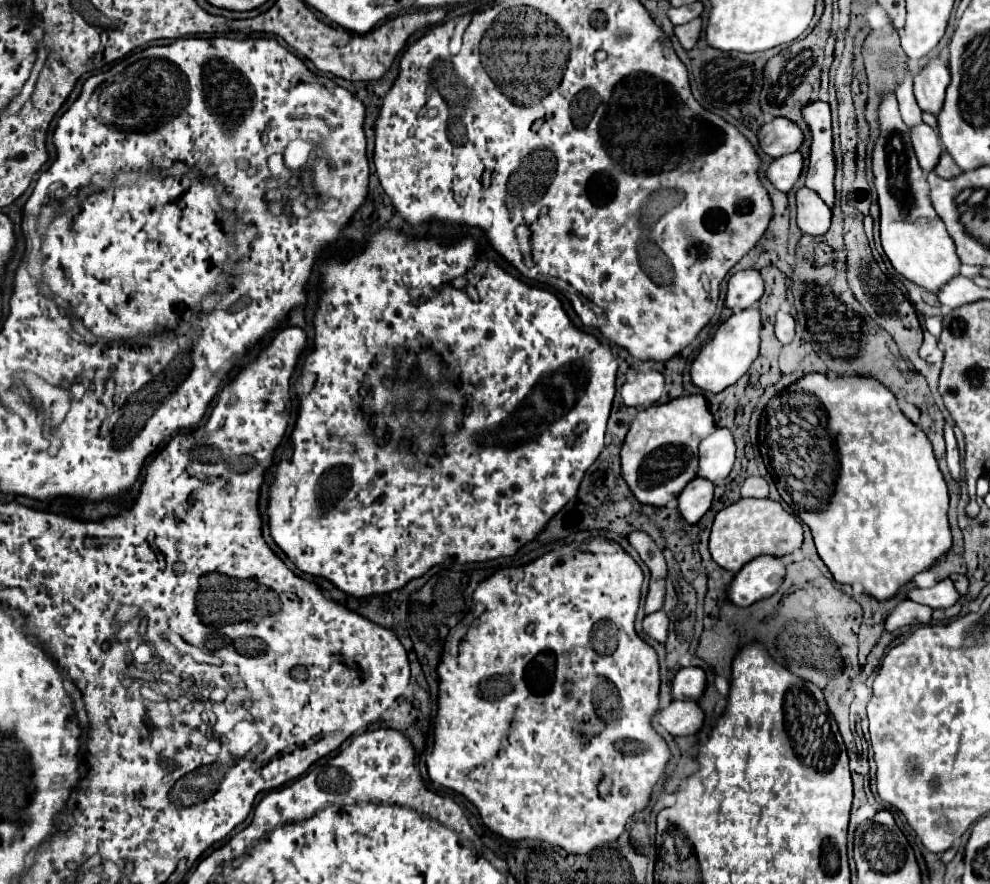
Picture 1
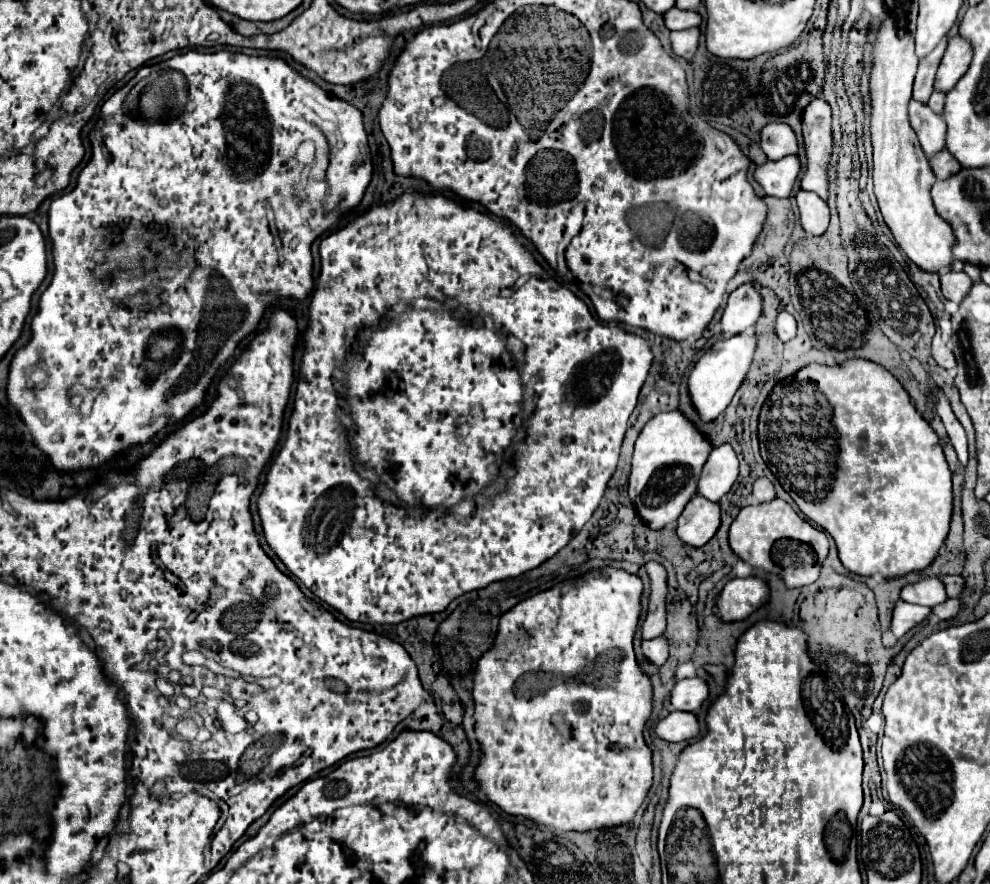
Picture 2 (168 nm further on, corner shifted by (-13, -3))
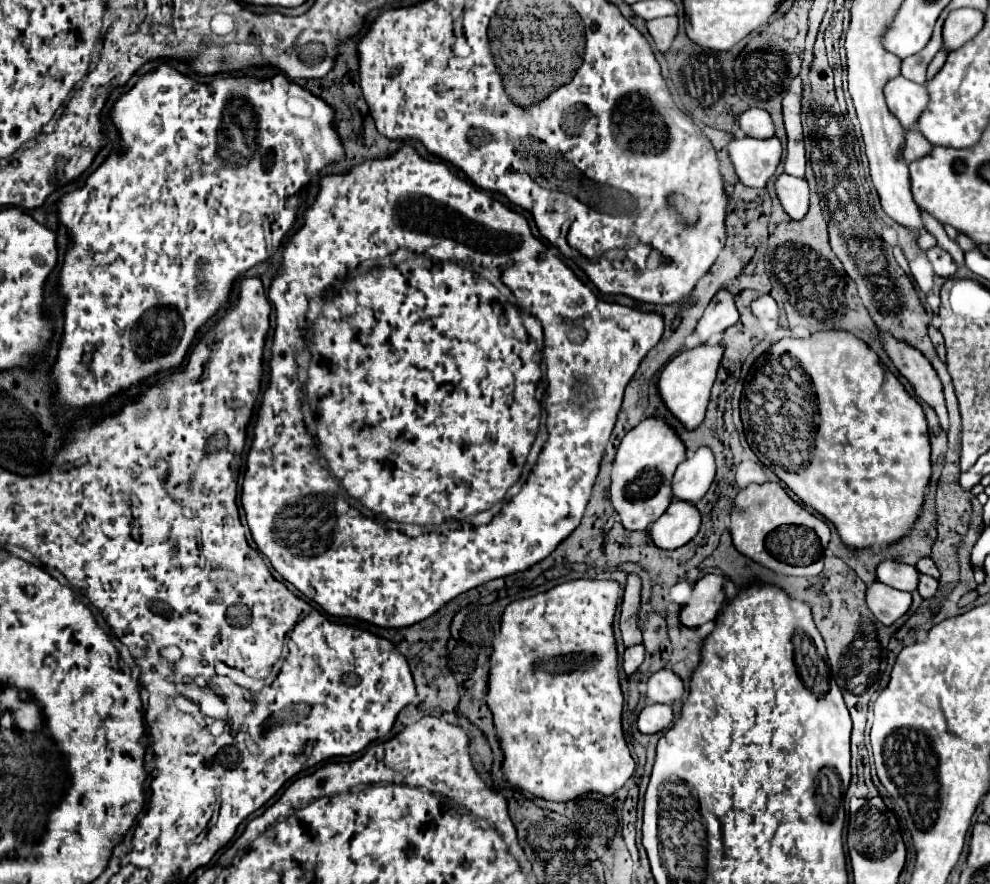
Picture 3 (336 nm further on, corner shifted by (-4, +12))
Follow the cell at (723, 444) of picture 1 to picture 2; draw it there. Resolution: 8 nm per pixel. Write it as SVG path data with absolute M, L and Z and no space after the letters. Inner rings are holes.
M730 444L714 448L704 464L698 480L698 494L710 502L718 502L738 478L738 458Z

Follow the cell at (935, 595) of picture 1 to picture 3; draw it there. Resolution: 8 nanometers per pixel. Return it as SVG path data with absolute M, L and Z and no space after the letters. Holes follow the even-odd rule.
M883 561L877 565L877 579L901 591L915 591L919 585L919 571L907 563Z

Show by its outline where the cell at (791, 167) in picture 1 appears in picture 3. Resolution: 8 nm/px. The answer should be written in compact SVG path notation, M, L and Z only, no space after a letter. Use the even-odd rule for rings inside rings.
M735 139L729 145L729 157L735 165L735 173L747 187L765 187L773 177L783 155L781 141L771 139Z

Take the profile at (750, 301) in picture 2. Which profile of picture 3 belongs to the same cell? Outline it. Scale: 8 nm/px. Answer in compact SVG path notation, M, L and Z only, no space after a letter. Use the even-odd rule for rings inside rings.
M721 289L711 303L707 305L703 317L697 323L695 333L699 335L699 343L707 343L717 339L725 329L739 321L739 311L735 305L735 295L727 289Z

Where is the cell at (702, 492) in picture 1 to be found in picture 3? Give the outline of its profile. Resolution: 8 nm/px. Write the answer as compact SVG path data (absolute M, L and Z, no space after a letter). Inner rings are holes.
M671 501L667 511L651 525L651 539L661 549L677 549L691 541L701 525L701 513L687 501Z

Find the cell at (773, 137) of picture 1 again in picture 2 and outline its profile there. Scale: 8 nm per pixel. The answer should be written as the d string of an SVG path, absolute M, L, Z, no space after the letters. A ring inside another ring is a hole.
M766 124L760 130L760 146L768 160L780 160L782 156L796 154L796 134L786 124Z

